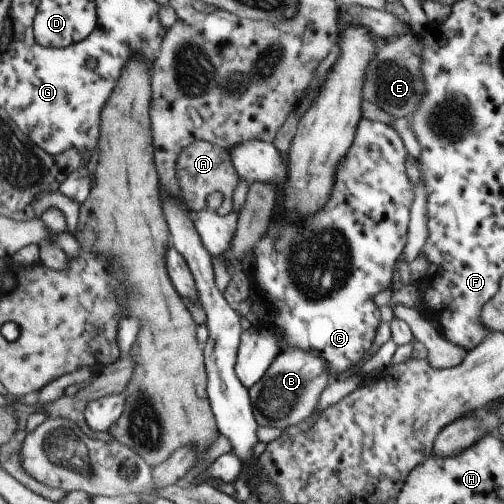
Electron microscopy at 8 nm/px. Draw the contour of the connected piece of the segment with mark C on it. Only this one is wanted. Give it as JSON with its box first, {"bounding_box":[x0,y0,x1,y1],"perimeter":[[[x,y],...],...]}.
{"bounding_box":[230,119,415,380],"perimeter":[[[362,119],[359,121],[359,126],[356,132],[356,137],[353,146],[347,153],[347,156],[340,162],[338,166],[338,173],[336,174],[336,185],[333,189],[331,198],[327,203],[327,206],[323,210],[320,210],[316,215],[307,217],[306,219],[300,219],[291,224],[290,217],[286,212],[286,207],[282,204],[286,201],[286,186],[290,182],[290,164],[289,158],[283,155],[278,149],[275,143],[270,143],[264,140],[255,139],[253,141],[245,141],[242,144],[235,145],[230,150],[233,164],[238,170],[240,176],[247,182],[248,185],[253,184],[254,180],[261,182],[271,183],[278,190],[278,204],[276,205],[276,212],[274,213],[274,219],[272,219],[272,225],[269,232],[262,237],[260,243],[256,246],[253,252],[256,254],[256,263],[253,268],[244,267],[251,278],[253,288],[252,298],[255,301],[263,302],[261,294],[269,294],[276,301],[275,308],[270,311],[274,311],[276,329],[280,330],[282,334],[282,346],[286,349],[303,349],[315,351],[318,355],[321,355],[330,366],[332,372],[331,379],[335,380],[336,374],[345,372],[349,368],[353,368],[357,362],[363,362],[363,358],[367,358],[367,354],[371,354],[371,350],[375,350],[375,346],[379,346],[379,342],[375,342],[375,338],[379,338],[379,326],[383,325],[383,318],[379,317],[378,308],[373,304],[373,296],[381,290],[392,290],[391,284],[393,284],[393,272],[395,272],[395,264],[399,262],[399,258],[403,258],[403,250],[407,250],[407,238],[411,238],[411,210],[415,210],[415,187],[410,183],[407,172],[405,172],[405,160],[407,160],[407,150],[401,142],[400,136],[389,125],[381,123],[379,121],[371,121],[369,119]]]}

